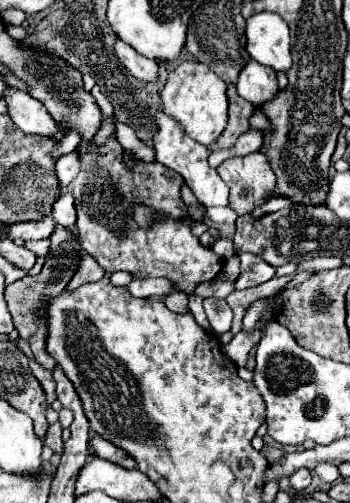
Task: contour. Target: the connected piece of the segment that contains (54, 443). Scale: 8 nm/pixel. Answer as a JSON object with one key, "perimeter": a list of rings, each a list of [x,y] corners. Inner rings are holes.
{"perimeter":[[[58,423],[48,427],[48,433],[44,437],[44,445],[52,447],[54,453],[62,453],[62,427]]]}

